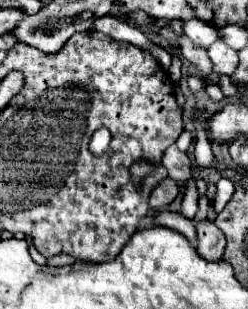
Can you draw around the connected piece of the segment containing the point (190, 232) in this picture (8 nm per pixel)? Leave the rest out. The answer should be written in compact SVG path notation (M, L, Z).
M162 210L158 216L156 216L156 224L158 226L166 226L166 228L174 228L178 230L180 234L184 234L190 244L196 244L196 224L194 220L182 216L180 212L170 212L170 210Z

